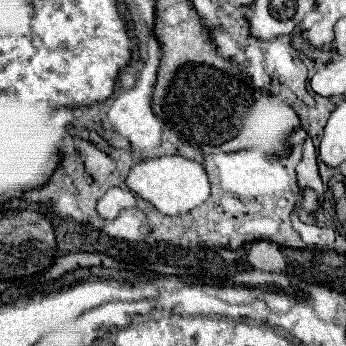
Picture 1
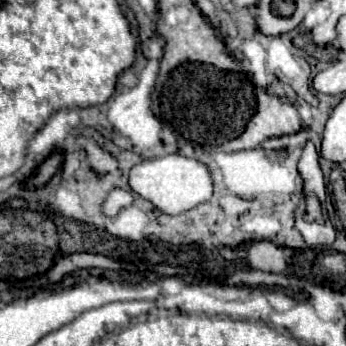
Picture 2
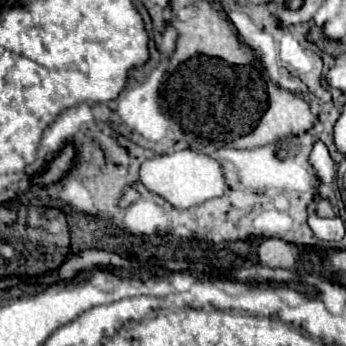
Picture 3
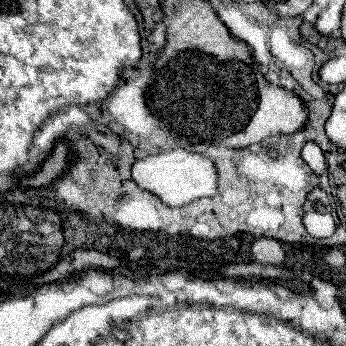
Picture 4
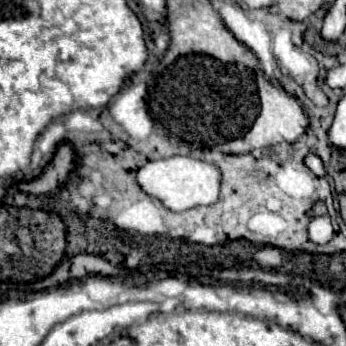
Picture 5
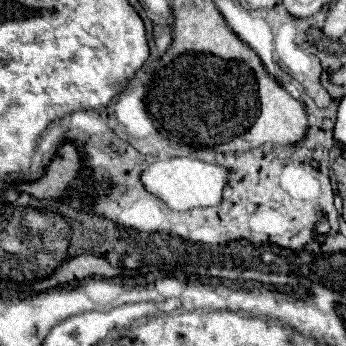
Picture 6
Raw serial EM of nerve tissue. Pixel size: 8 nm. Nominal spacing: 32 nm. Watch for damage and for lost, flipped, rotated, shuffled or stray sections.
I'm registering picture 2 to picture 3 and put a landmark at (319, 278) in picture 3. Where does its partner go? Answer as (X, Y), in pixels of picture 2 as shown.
(310, 282)

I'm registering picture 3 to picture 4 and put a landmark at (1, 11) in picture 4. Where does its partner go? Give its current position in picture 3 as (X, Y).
(13, 11)

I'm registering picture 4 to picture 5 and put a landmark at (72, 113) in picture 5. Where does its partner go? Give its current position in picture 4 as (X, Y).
(71, 108)

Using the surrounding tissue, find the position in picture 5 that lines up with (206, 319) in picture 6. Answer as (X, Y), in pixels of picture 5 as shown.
(206, 319)

